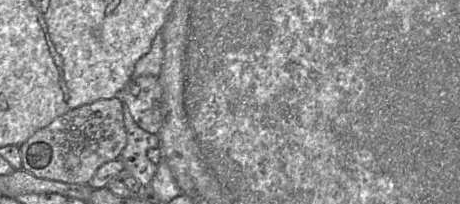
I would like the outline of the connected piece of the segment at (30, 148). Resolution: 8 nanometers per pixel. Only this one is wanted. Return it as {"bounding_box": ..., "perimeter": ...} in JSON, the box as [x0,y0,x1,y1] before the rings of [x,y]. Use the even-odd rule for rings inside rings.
{"bounding_box":[19,98,126,184],"perimeter":[[[121,98],[100,99],[55,118],[19,146],[22,169],[38,178],[88,184],[99,167],[120,156],[126,143]]]}

